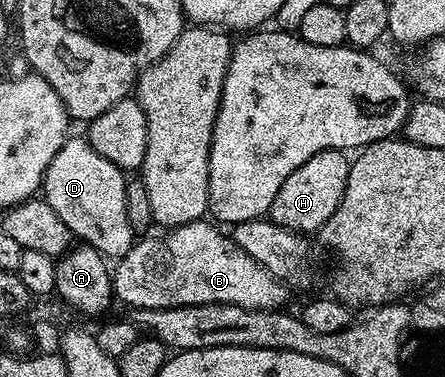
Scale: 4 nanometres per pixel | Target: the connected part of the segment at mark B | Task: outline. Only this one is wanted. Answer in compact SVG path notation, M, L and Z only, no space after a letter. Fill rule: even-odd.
M207 220L176 226L159 232L156 238L143 236L113 270L113 294L137 310L165 310L197 304L237 304L237 308L282 310L288 304L289 287L275 278L227 238L218 225Z

